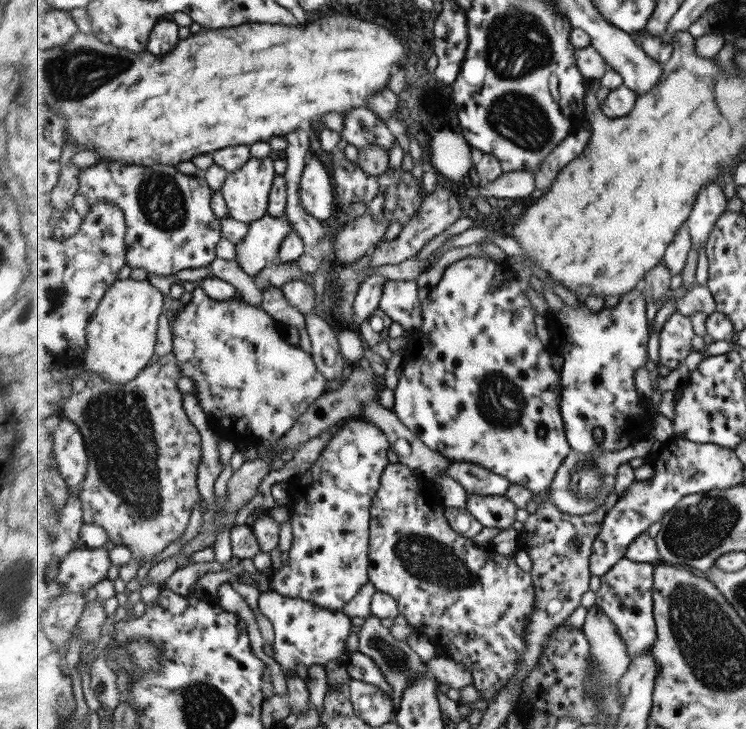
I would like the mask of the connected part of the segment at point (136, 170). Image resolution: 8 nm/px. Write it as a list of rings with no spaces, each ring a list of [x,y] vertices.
[[[103,161],[83,169],[78,192],[88,199],[89,206],[106,200],[116,204],[125,213],[126,257],[129,267],[142,268],[147,274],[172,276],[177,282],[177,272],[187,268],[209,268],[218,257],[216,248],[222,239],[222,222],[212,207],[214,190],[207,185],[202,175],[187,176],[173,166],[161,164],[143,167]]]

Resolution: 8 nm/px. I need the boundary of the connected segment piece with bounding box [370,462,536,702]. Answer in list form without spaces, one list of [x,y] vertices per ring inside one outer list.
[[[391,462],[387,465],[381,477],[381,486],[377,496],[375,496],[375,504],[371,508],[370,582],[377,587],[378,591],[386,592],[397,599],[400,614],[417,628],[419,635],[426,635],[430,642],[436,645],[437,652],[441,652],[443,656],[449,656],[470,668],[474,676],[473,686],[481,692],[481,696],[487,702],[490,702],[500,693],[501,689],[504,689],[512,681],[518,671],[518,664],[523,652],[527,650],[526,626],[528,625],[528,618],[536,607],[536,586],[531,572],[523,572],[517,566],[513,555],[503,556],[491,550],[489,546],[479,547],[478,544],[475,544],[474,539],[467,539],[466,536],[455,531],[445,515],[442,503],[443,499],[440,492],[425,475],[401,462]]]

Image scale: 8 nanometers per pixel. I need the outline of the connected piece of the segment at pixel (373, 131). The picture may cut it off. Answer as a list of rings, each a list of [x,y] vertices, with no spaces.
[[[367,106],[350,110],[343,117],[341,133],[342,138],[358,150],[370,144],[378,144],[389,150],[395,142],[387,121]]]

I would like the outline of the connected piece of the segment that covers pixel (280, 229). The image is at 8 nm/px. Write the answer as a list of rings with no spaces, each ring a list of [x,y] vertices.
[[[270,214],[257,221],[250,222],[248,225],[249,232],[247,236],[243,242],[236,245],[236,260],[239,261],[239,264],[247,274],[255,277],[264,268],[279,261],[280,244],[288,234],[291,234],[293,231],[296,232],[296,230],[294,230],[294,226],[288,219],[284,220],[280,217],[271,216]]]

